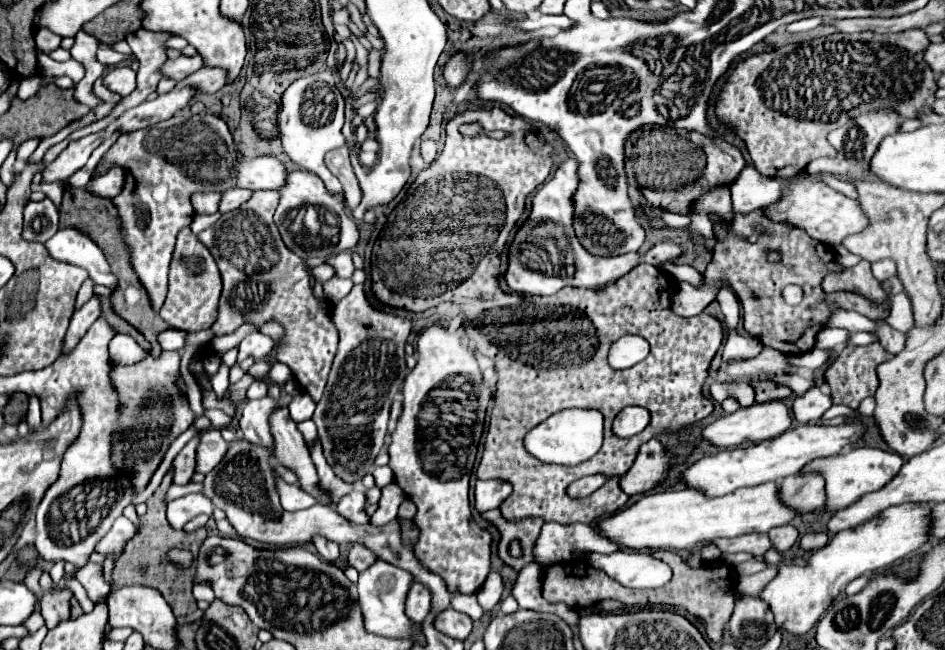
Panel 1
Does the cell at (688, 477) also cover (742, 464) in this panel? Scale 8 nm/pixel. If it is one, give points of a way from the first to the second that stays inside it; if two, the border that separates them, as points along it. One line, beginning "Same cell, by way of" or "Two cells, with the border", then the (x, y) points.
Same cell, by way of (715, 468)

